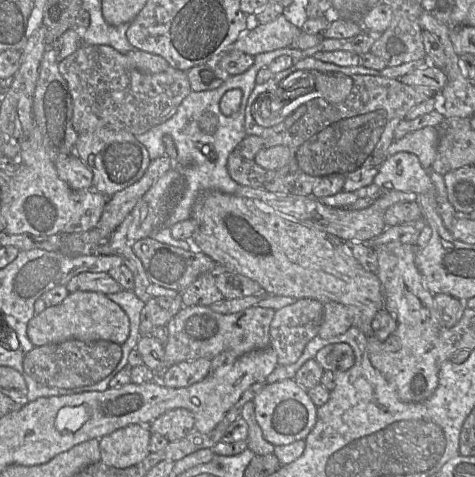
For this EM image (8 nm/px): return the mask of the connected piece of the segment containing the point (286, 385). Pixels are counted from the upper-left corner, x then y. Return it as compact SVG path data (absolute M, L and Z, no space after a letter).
M294 379L265 383L254 397L255 416L264 438L274 446L305 440L317 421L317 406Z

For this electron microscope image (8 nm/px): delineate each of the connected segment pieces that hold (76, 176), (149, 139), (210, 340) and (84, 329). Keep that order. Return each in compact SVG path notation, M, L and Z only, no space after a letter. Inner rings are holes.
M77 155L59 156L54 166L59 178L73 190L93 188L93 172Z
M280 48L271 52L261 53L254 56L253 65L242 74L230 75L229 78L218 88L207 91L191 91L183 99L176 113L166 122L154 126L144 134L137 135L137 140L143 144L154 160L166 154L163 137L169 135L173 138L176 149L175 168L184 175L186 180L185 191L179 202L170 212L164 227L172 227L174 224L191 218L193 204L205 191L218 190L228 194L234 194L239 187L245 188L235 182L227 170L227 161L231 152L238 144L251 133L253 128L253 104L250 104L250 94L256 85L256 76L263 67L268 67L271 62L280 56L290 56L295 60L300 60L306 56L302 50L295 48ZM231 89L241 89L243 95L240 108L231 116L225 116L220 110L220 100L222 96Z
M258 305L233 314L220 314L209 306L183 306L167 324L165 367L200 358L212 361L224 351L233 351L240 357L255 350L265 349L270 346L270 324L274 315L274 309Z
M77 291L58 305L47 307L29 322L27 334L34 346L60 343L68 340L94 342L106 340L122 345L129 337L130 321L125 311L101 292Z

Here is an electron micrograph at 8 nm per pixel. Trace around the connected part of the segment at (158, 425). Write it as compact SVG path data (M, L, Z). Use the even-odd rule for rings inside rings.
M176 408L157 417L148 428L152 434L160 434L169 442L173 442L186 437L195 430L195 419L191 411Z

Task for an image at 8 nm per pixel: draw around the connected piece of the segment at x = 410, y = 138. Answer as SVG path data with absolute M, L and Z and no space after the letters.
M427 126L395 140L388 148L387 155L409 152L416 155L424 169L429 171L437 155L438 129Z

